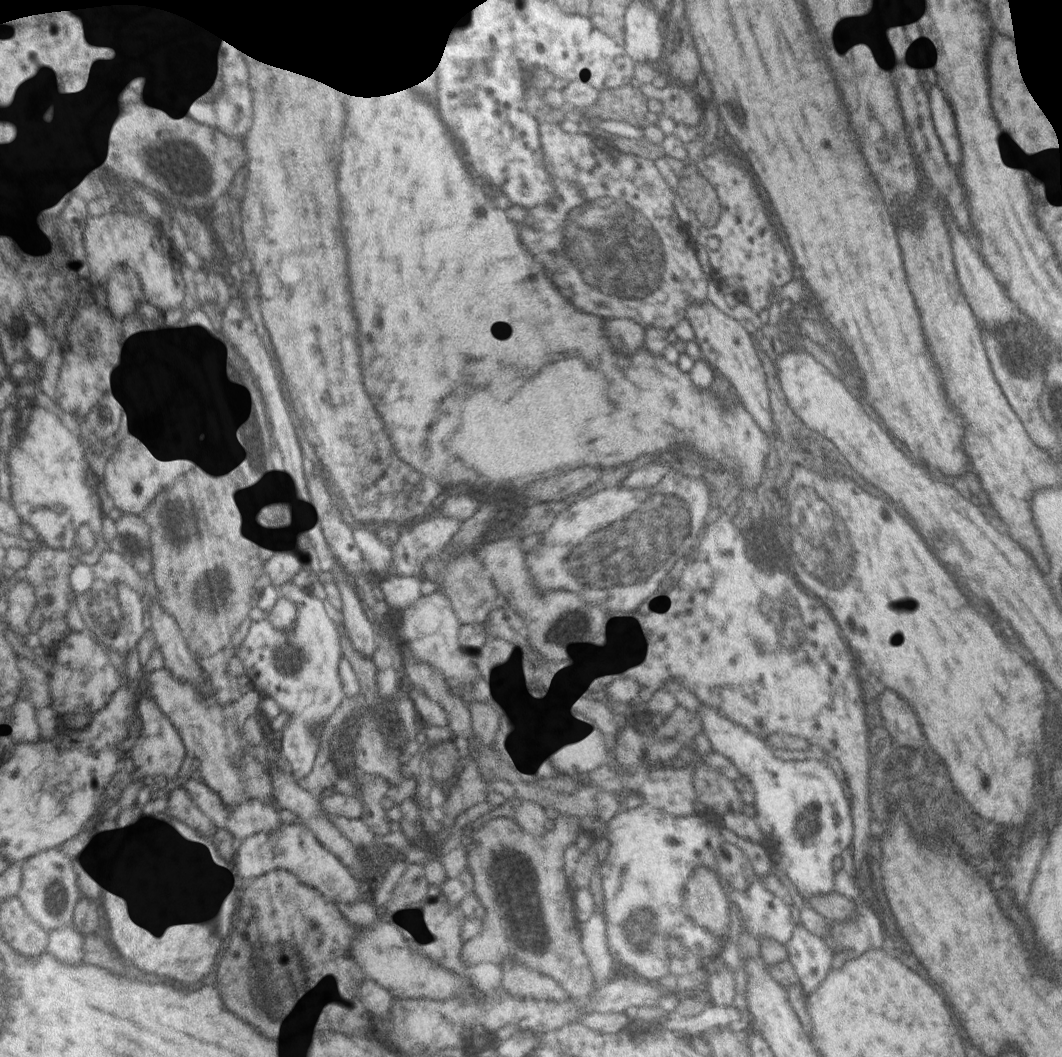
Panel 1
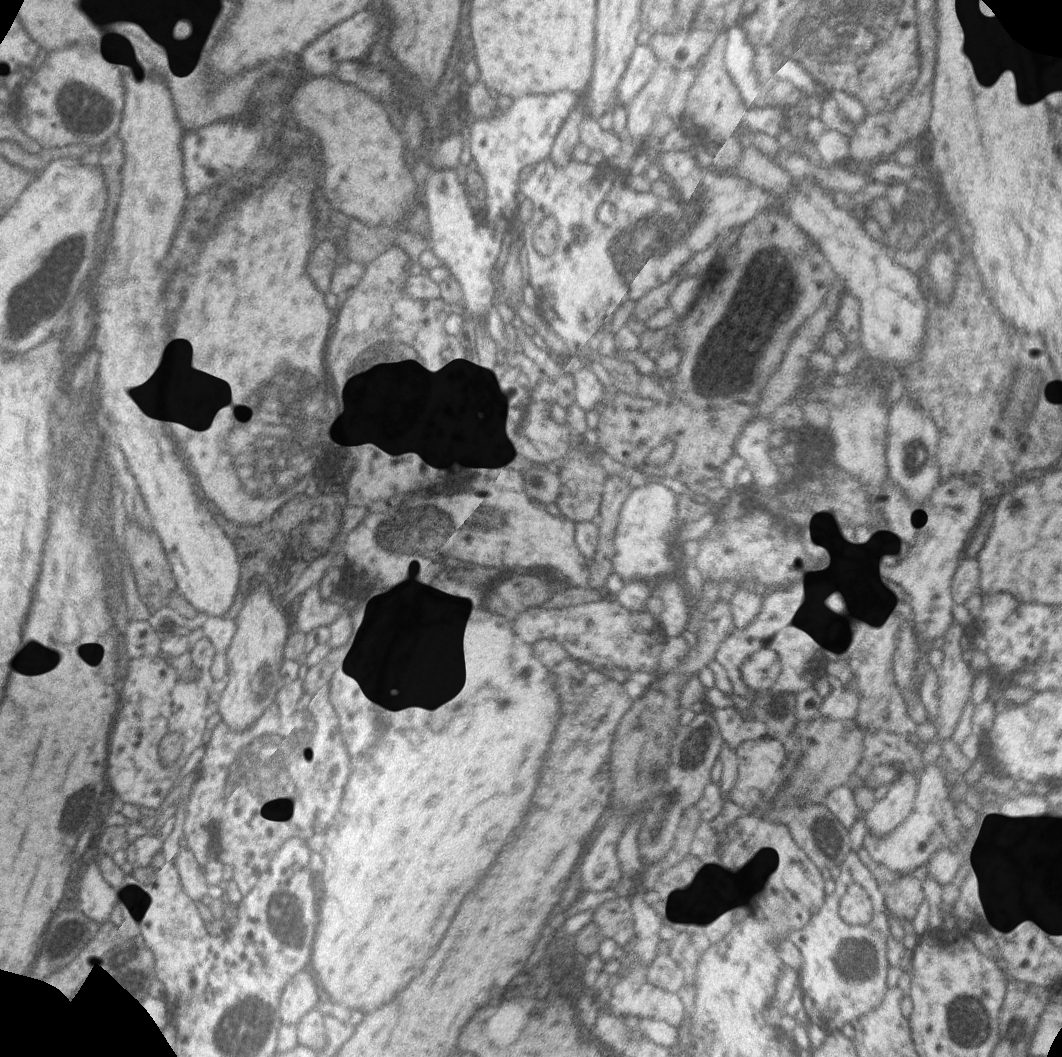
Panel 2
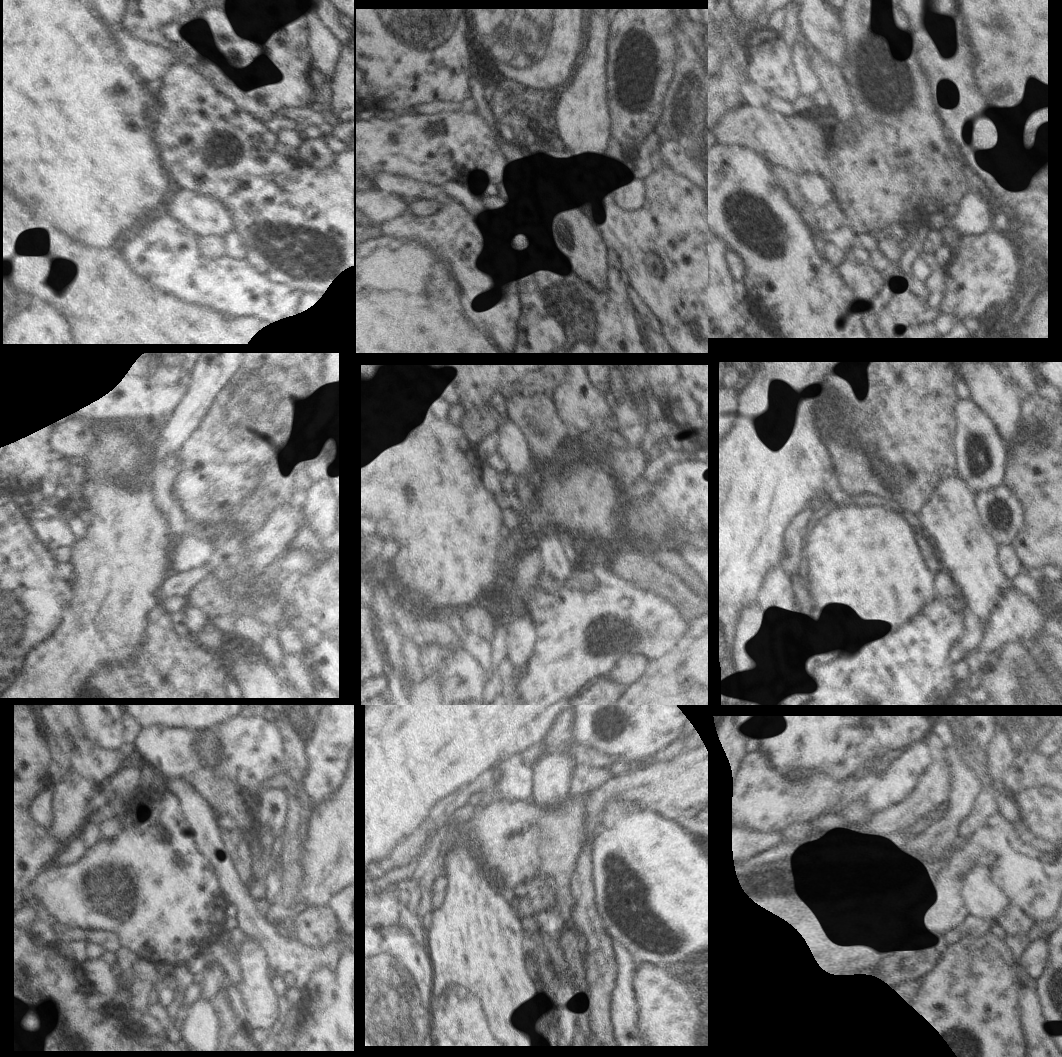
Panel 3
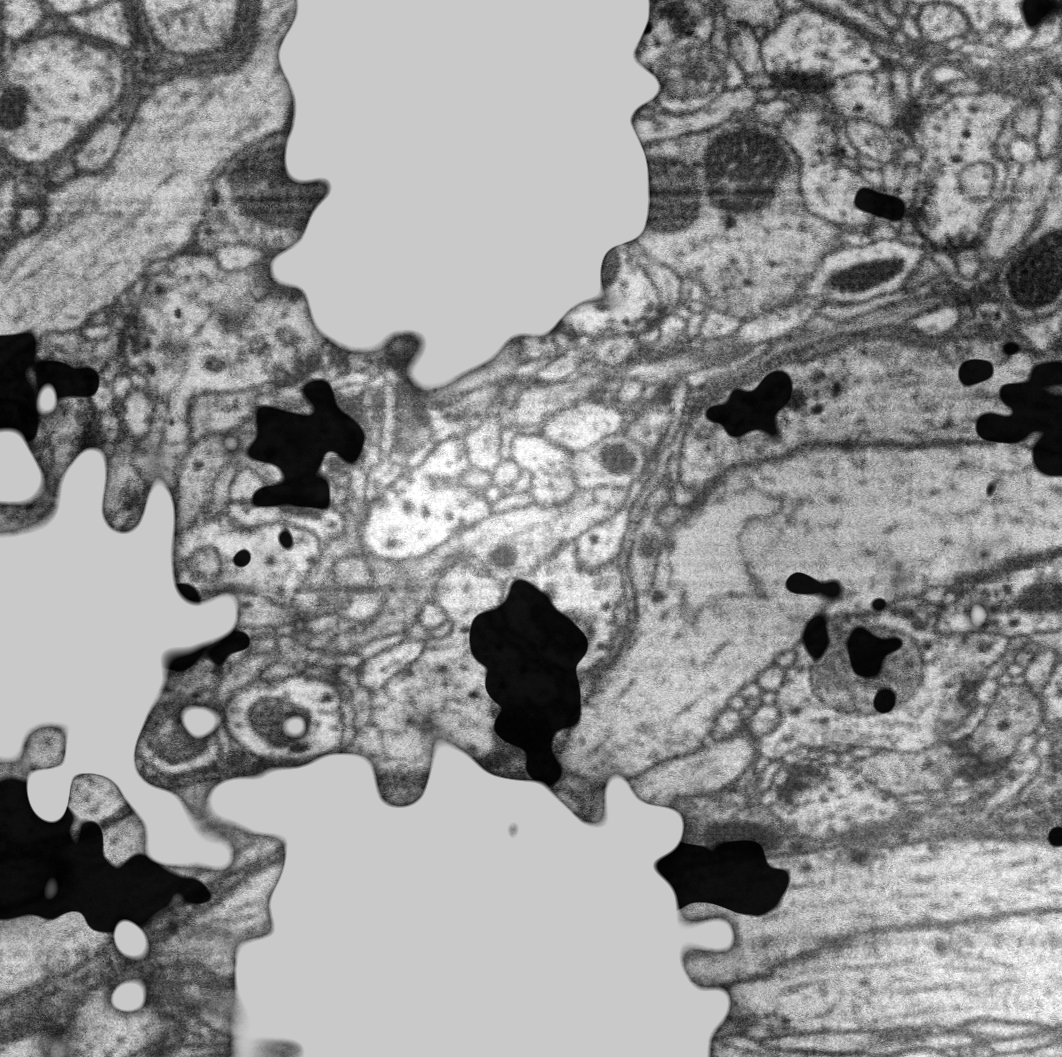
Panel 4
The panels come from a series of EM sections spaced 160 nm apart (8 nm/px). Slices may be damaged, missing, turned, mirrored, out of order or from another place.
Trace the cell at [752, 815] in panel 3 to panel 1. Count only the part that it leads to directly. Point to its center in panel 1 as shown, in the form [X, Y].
[42, 797]

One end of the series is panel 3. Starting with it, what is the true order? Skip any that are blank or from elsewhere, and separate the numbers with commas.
3, 2, 1, 4

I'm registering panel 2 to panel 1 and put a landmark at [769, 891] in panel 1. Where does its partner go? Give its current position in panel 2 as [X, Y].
[529, 196]

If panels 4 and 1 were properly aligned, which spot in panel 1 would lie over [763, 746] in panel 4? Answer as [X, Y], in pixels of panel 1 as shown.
[718, 318]

